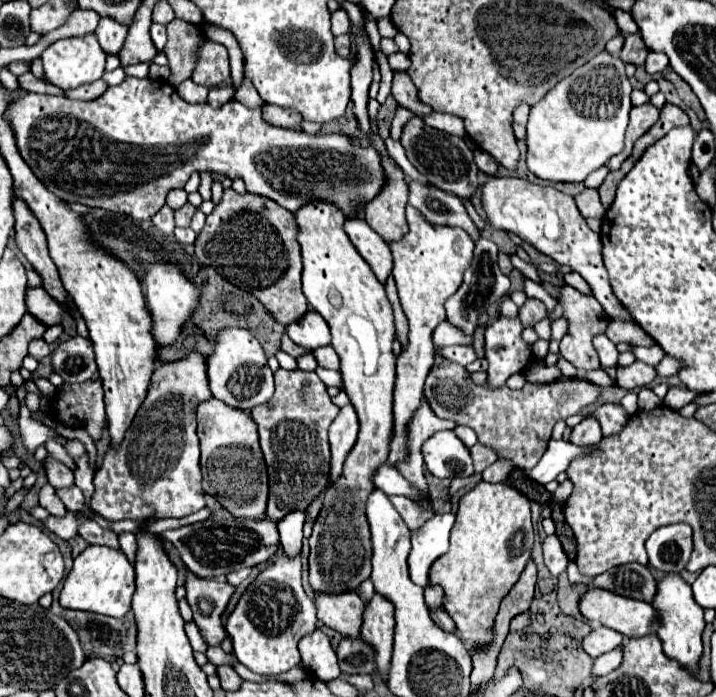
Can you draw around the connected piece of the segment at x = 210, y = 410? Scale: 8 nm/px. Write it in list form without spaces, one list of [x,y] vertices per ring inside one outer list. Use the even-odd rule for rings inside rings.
[[[213,397],[197,407],[197,435],[201,441],[205,493],[215,497],[237,519],[263,517],[269,497],[269,475],[259,447],[257,423],[251,421],[249,413],[233,409]]]

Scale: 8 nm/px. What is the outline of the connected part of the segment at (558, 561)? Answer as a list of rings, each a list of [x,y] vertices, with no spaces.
[[[547,535],[543,541],[543,557],[545,557],[545,565],[551,571],[553,577],[557,577],[559,573],[563,573],[567,569],[569,557],[559,541],[557,535]]]

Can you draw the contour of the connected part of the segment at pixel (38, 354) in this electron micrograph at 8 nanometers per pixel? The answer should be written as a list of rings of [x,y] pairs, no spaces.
[[[33,339],[33,341],[29,343],[29,355],[31,355],[33,359],[41,361],[41,359],[47,357],[49,353],[51,353],[51,347],[49,347],[43,339]]]

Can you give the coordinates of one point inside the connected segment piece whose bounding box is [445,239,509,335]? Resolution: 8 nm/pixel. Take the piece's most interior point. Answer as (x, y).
(483, 285)

